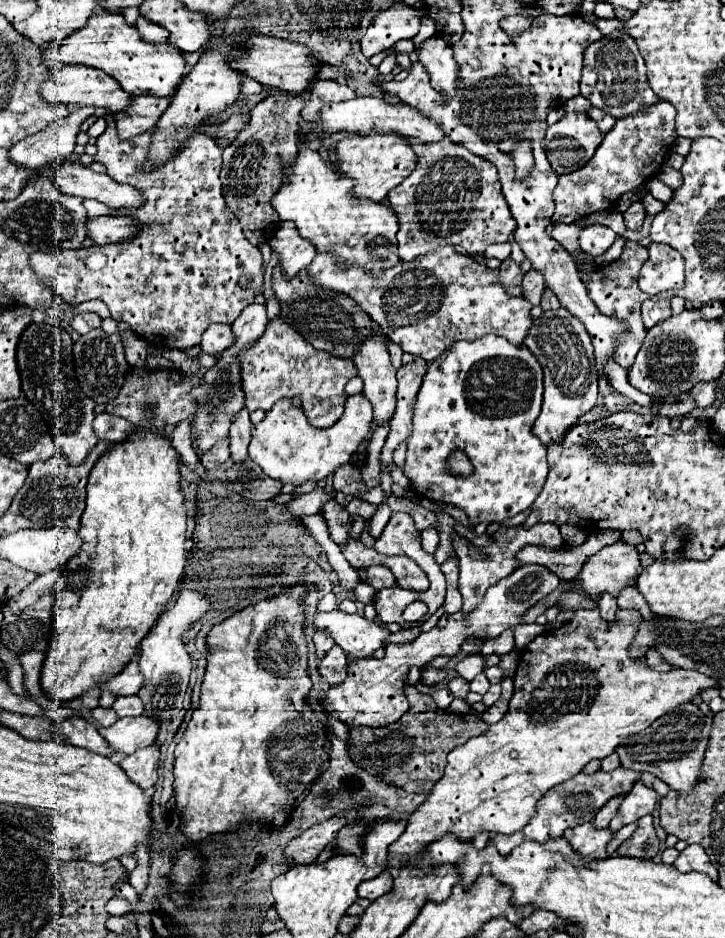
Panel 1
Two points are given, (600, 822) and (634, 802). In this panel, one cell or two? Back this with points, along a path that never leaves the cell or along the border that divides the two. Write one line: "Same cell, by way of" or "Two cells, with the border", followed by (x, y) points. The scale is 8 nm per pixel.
Two cells, with the border (609, 828), (610, 822), (619, 810), (626, 795)

